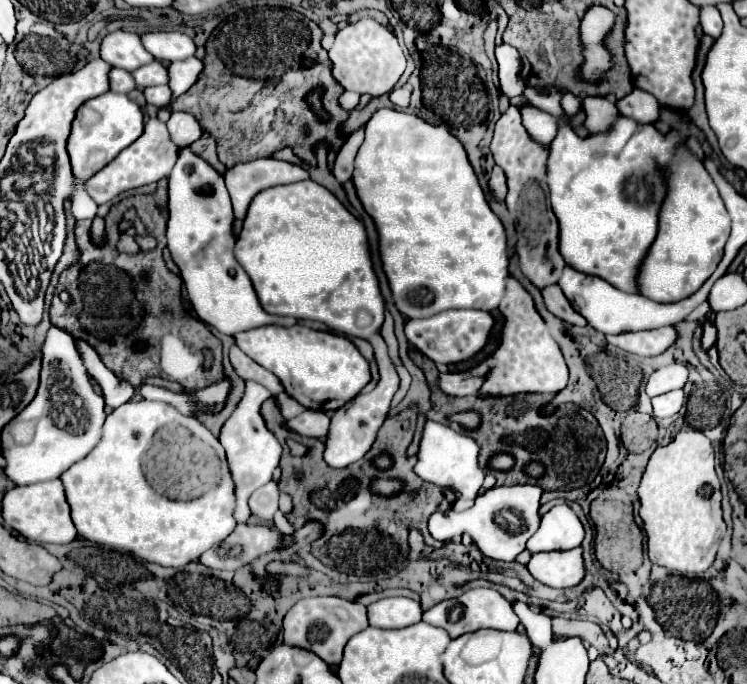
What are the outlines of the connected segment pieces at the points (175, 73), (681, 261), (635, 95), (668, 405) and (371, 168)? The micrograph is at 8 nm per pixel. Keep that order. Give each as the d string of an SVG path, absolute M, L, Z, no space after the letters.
M197 57L169 63L169 73L171 73L169 87L171 87L171 91L175 95L183 95L185 91L189 91L197 83L201 71L203 71L203 61Z
M685 143L675 145L657 167L663 171L667 195L659 211L659 233L647 255L647 265L643 265L643 281L639 281L639 285L643 285L641 295L649 299L675 303L699 291L713 275L723 257L731 219L703 161Z
M637 87L633 89L633 93L619 99L615 105L617 105L621 115L631 117L631 119L635 119L639 123L653 123L655 119L659 119L657 99L651 93L643 91L643 89L639 91Z
M681 389L653 397L653 415L655 417L673 417L681 411L685 401L687 401L687 395Z
M379 109L365 125L365 141L355 159L353 181L355 181L355 189L357 189L357 195L359 195L365 211L375 219L375 225L379 229L379 251L381 251L381 259L383 259L383 269L387 273L395 305L407 319L421 319L421 317L437 315L445 309L493 311L499 307L499 301L505 295L505 281L509 279L509 253L507 253L505 227L503 227L501 219L489 207L489 201L479 185L479 179L467 159L467 151L465 151L463 143L455 135L451 135L451 131L445 125L431 125L417 115L401 113L395 109Z

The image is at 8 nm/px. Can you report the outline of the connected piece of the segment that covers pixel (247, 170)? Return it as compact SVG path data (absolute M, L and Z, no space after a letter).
M255 159L249 163L239 163L225 173L225 185L231 193L235 217L245 219L247 209L257 193L273 185L297 183L307 179L307 171L299 165L279 161L279 159Z

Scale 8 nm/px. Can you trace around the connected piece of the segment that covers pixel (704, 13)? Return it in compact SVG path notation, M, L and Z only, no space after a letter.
M703 7L701 9L701 25L703 25L705 35L711 35L715 39L723 31L723 19L721 19L721 15L719 15L719 11L715 7Z

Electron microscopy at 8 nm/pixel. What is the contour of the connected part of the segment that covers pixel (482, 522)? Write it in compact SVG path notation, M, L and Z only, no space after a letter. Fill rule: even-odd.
M515 485L515 487L493 487L489 491L485 491L483 495L477 497L475 505L469 511L463 513L455 513L455 511L447 511L447 513L433 513L433 517L429 519L429 533L433 539L437 541L451 541L455 535L461 533L469 533L471 539L477 543L477 547L481 549L483 555L491 557L491 559L499 559L499 561L515 561L515 557L525 551L527 541L533 537L533 533L539 529L541 525L541 515L539 515L539 499L541 499L543 489L537 485ZM503 509L511 509L515 513L521 513L521 517L525 519L527 529L523 533L515 533L511 535L509 531L505 531L497 521L495 515Z

